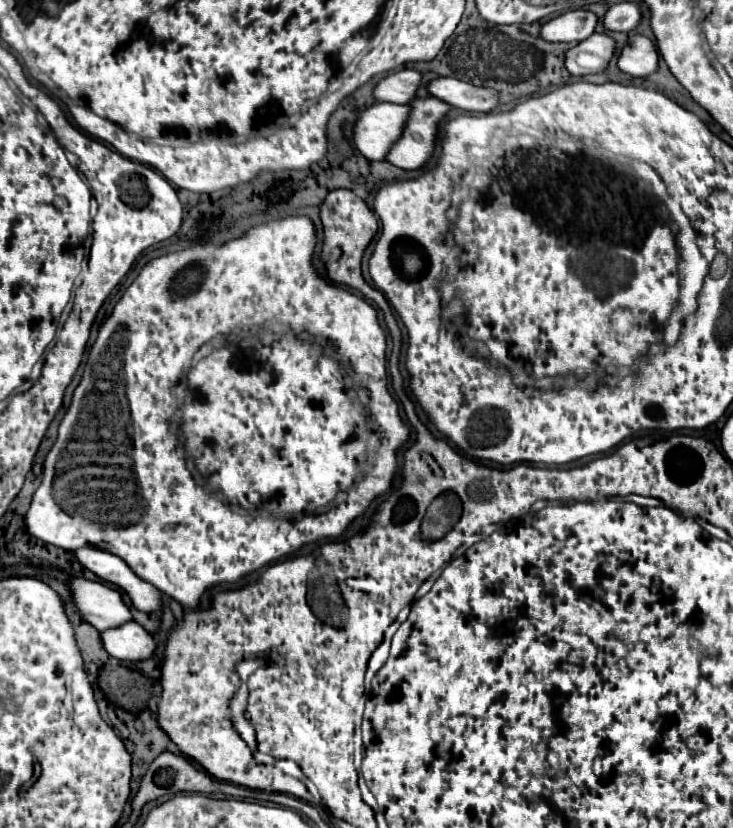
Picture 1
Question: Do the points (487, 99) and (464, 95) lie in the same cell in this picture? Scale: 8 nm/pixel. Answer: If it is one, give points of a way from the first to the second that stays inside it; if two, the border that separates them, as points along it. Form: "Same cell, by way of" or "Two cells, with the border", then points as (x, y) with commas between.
Same cell, by way of (477, 93)

